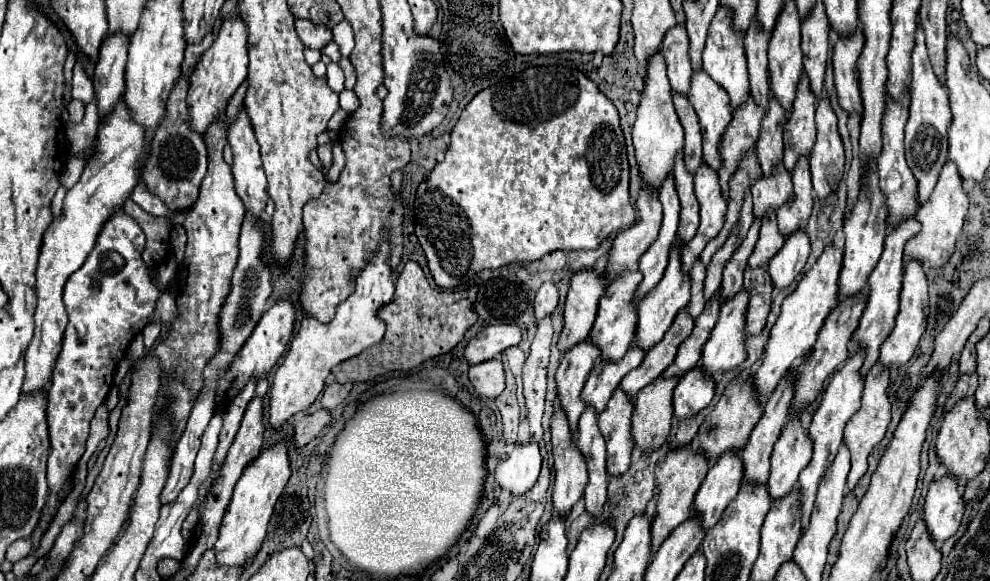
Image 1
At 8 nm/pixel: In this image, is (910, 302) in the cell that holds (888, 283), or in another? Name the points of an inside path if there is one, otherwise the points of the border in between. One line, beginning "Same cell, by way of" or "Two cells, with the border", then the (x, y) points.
Two cells, with the border (878, 362), (881, 345), (889, 336), (889, 333), (891, 333), (893, 327), (895, 327), (895, 317), (900, 309), (900, 294), (905, 264)

